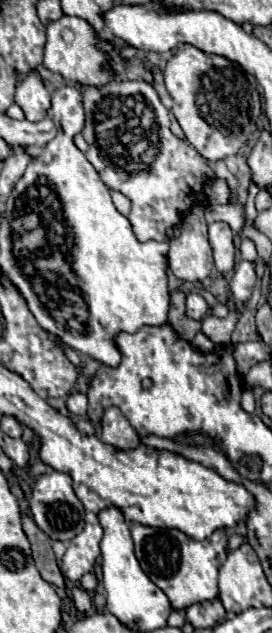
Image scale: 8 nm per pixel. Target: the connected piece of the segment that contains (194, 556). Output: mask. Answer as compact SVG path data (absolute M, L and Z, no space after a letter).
M134 523L132 539L136 559L140 561L142 571L168 595L174 609L186 609L196 601L208 601L218 597L218 567L226 561L228 555L228 537L222 529L214 531L204 541L196 541L178 529L154 529Z

